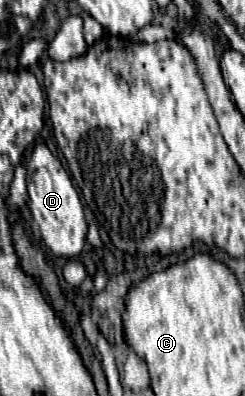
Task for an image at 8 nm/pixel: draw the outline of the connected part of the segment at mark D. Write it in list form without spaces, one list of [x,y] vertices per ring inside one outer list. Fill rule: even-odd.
[[[38,143],[34,147],[32,157],[26,163],[26,181],[30,197],[28,207],[36,225],[40,227],[42,241],[58,257],[76,257],[86,243],[86,231],[88,231],[84,219],[84,207],[70,181],[70,175],[62,167],[60,159],[54,157],[44,143]]]

